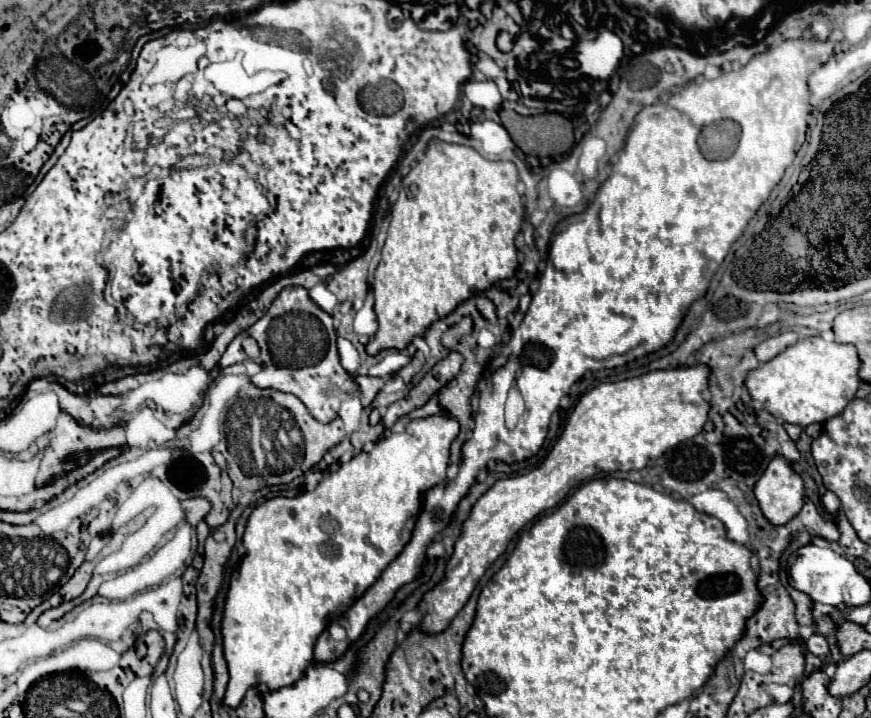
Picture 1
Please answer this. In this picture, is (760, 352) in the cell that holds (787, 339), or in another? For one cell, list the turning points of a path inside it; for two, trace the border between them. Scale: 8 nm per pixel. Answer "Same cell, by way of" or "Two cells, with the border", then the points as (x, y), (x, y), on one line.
Same cell, by way of (774, 349)

